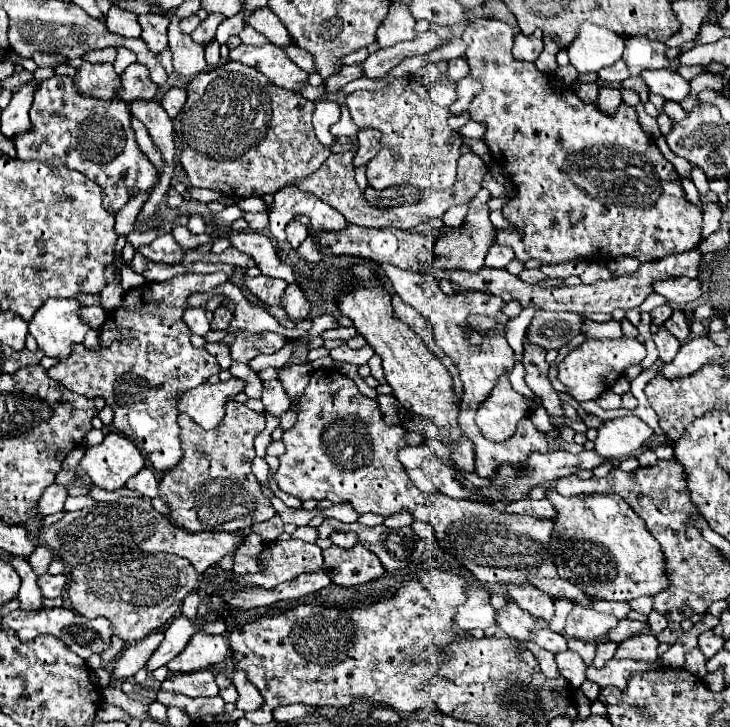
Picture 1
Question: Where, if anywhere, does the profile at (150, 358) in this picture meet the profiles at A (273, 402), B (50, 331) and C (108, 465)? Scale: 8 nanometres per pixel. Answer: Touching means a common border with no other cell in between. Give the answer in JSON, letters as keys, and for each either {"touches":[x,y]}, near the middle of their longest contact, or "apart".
{"A":"apart","B":{"touches":[72,351]},"C":{"touches":[136,445]}}

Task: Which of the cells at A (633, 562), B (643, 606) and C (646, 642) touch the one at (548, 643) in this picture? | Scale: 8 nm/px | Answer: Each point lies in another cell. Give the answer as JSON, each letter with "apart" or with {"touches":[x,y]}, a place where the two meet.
{"A":"apart","B":"apart","C":"apart"}

